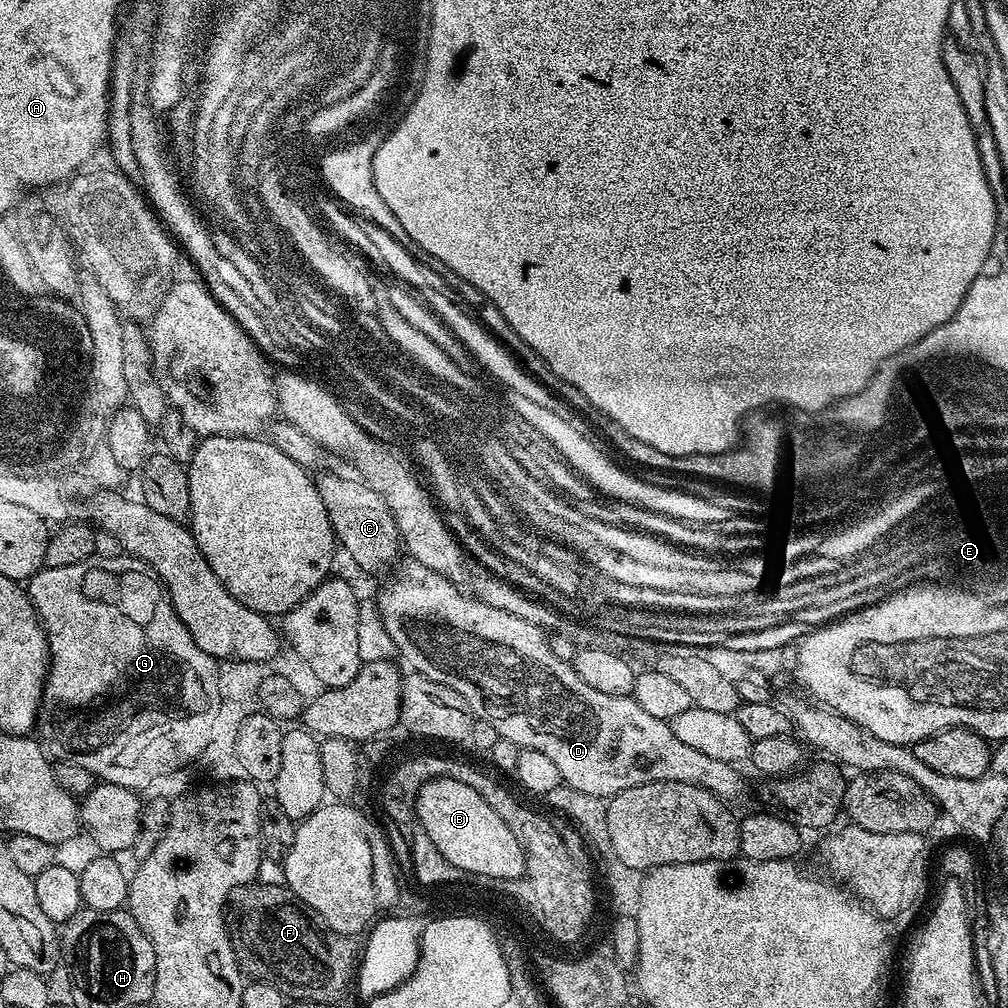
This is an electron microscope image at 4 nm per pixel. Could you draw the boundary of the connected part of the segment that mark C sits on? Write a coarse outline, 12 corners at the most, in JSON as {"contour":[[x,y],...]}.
{"contour":[[319,477],[332,533],[362,571],[402,552],[394,514],[363,479]]}

